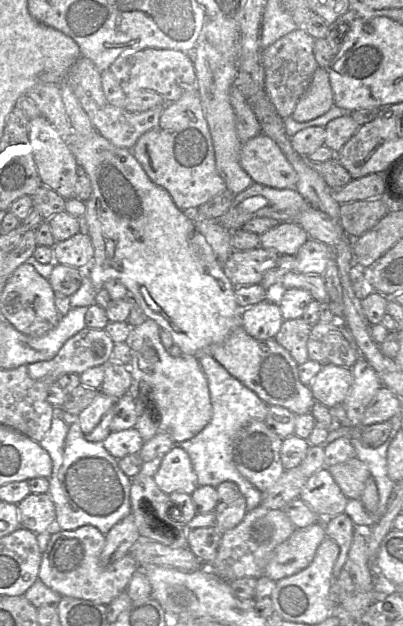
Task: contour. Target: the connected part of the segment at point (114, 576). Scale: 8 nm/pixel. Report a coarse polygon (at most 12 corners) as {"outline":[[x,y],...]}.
{"outline":[[53,529],[38,579],[62,597],[108,605],[139,566],[106,567],[105,535]]}

